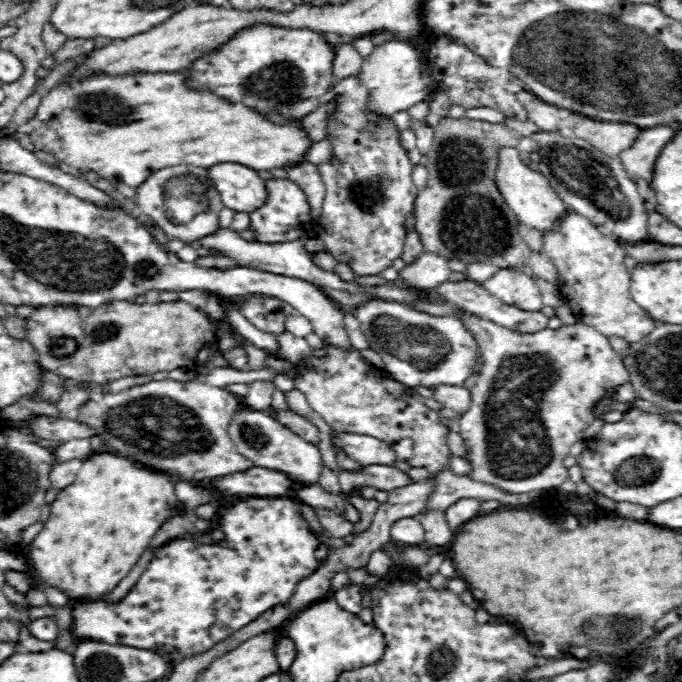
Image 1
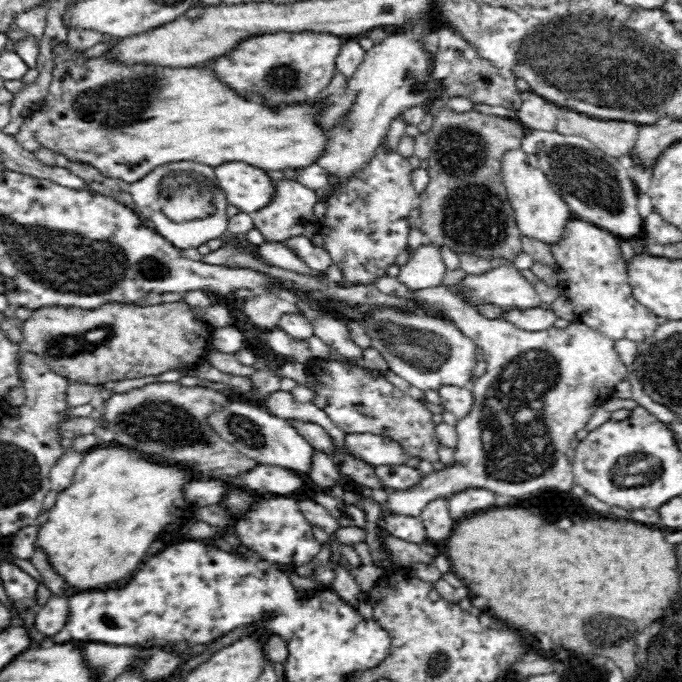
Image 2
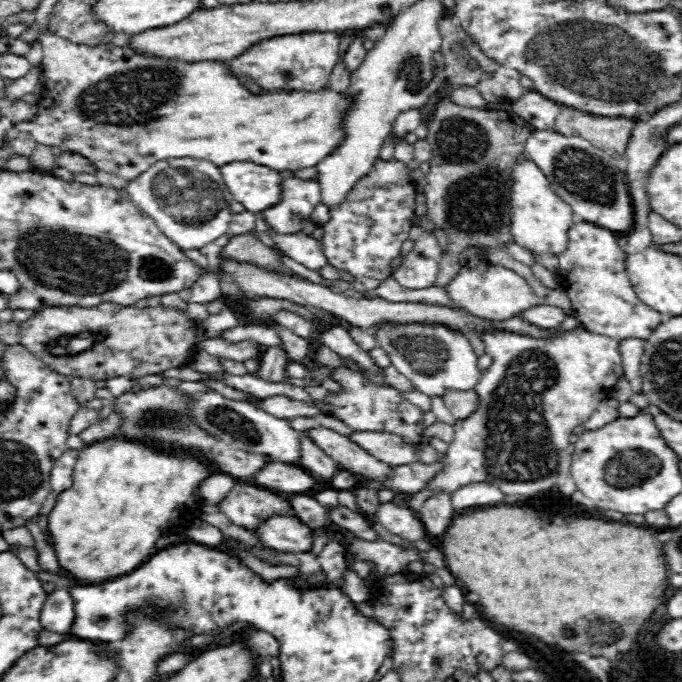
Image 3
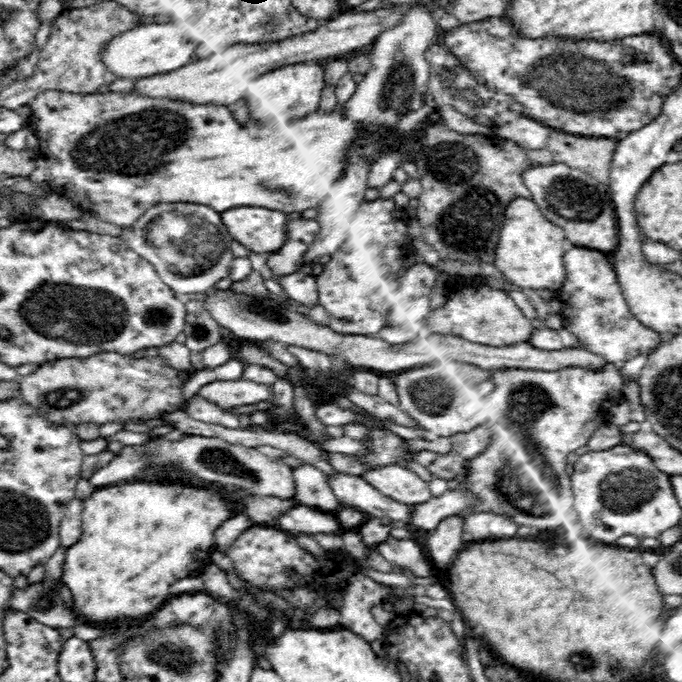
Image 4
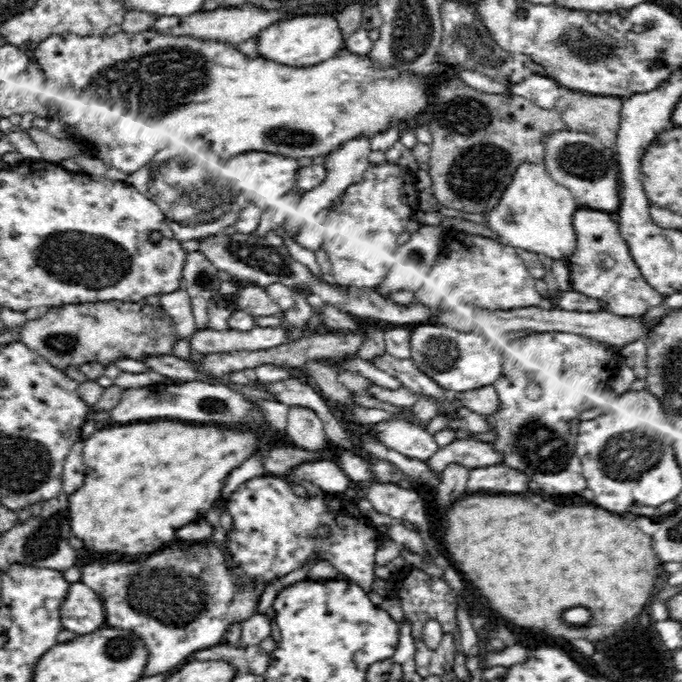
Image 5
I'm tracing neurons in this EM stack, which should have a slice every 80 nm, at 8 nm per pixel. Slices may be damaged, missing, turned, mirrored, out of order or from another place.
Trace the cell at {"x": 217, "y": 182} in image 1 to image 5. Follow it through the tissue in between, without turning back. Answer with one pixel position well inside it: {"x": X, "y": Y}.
{"x": 265, "y": 175}

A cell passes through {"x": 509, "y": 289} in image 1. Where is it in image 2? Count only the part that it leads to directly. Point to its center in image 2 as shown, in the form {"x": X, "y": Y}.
{"x": 505, "y": 288}

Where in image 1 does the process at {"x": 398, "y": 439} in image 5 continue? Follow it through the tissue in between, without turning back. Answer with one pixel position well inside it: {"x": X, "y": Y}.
{"x": 367, "y": 451}

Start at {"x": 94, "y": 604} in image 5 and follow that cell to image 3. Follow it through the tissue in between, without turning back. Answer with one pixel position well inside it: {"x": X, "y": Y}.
{"x": 56, "y": 616}

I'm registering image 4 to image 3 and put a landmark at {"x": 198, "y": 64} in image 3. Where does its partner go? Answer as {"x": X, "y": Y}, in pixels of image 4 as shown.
{"x": 190, "y": 111}

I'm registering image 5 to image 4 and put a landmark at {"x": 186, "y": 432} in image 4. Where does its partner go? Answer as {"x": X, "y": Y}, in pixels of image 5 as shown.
{"x": 190, "y": 381}

